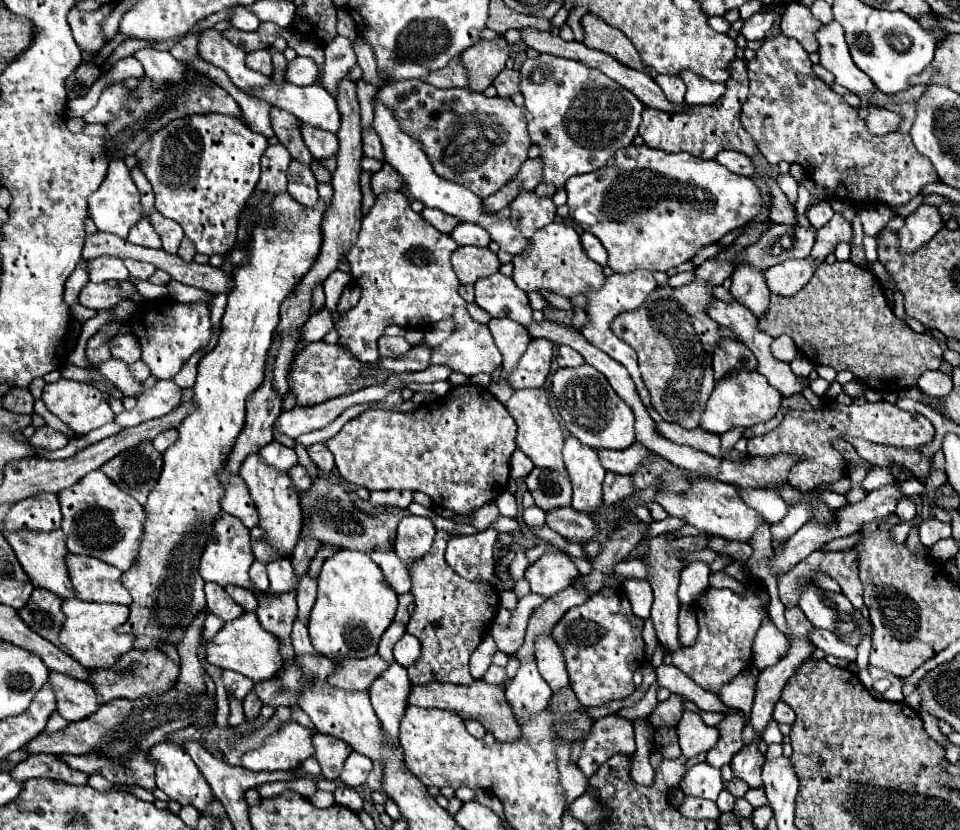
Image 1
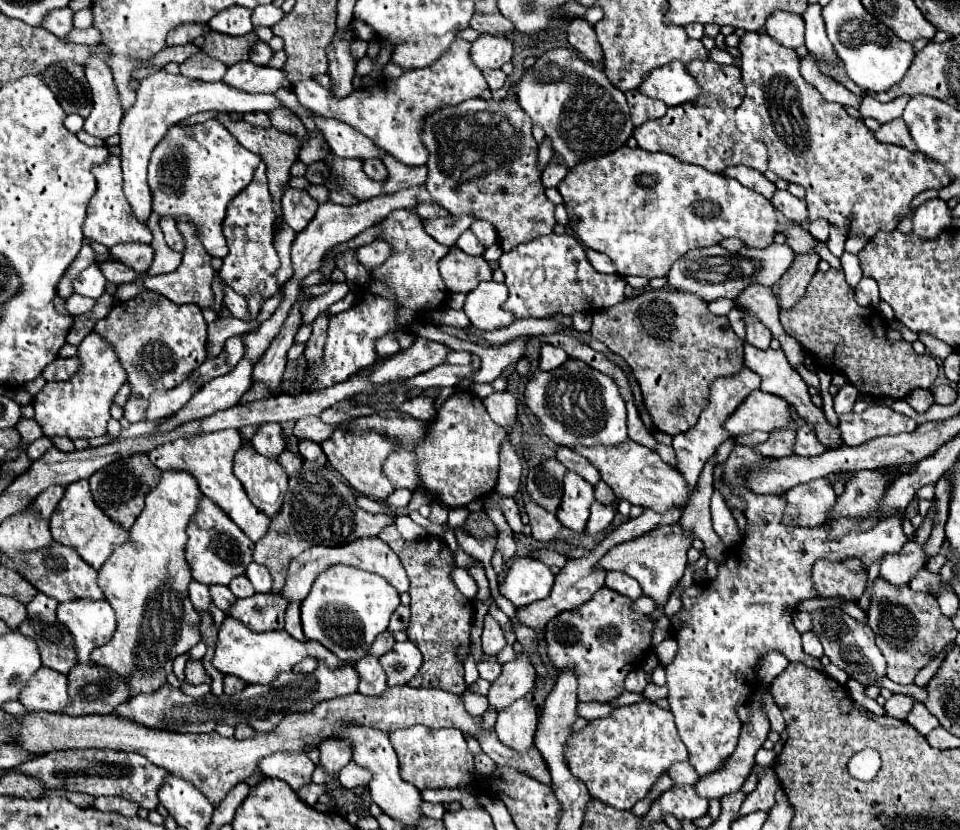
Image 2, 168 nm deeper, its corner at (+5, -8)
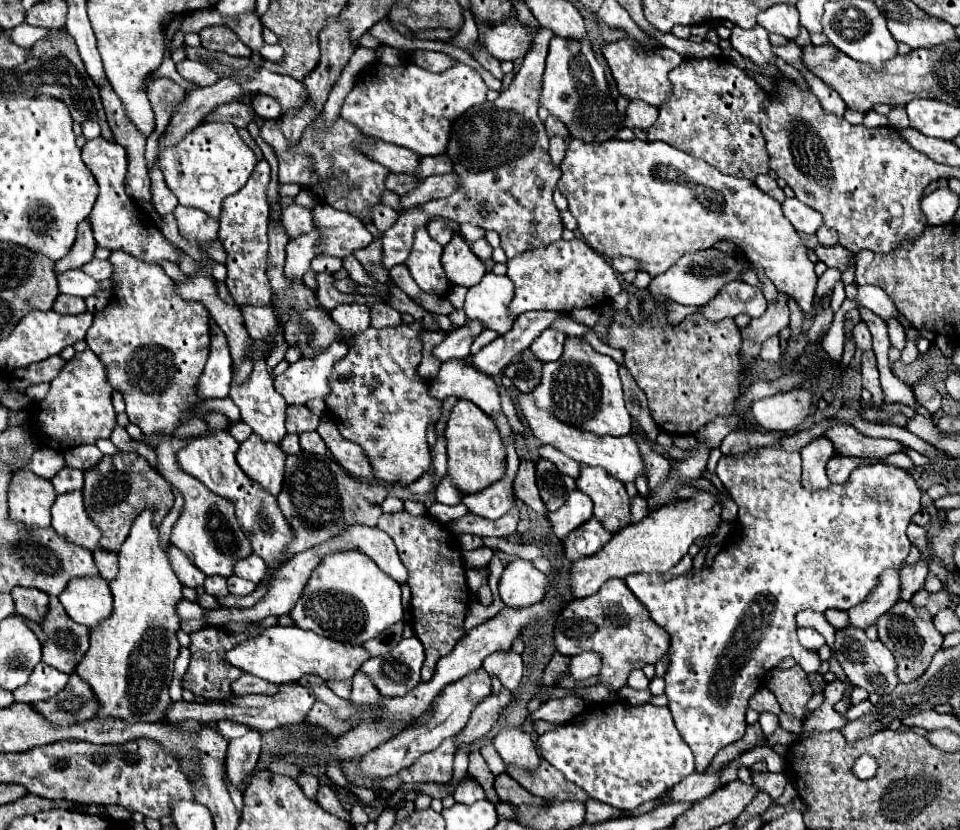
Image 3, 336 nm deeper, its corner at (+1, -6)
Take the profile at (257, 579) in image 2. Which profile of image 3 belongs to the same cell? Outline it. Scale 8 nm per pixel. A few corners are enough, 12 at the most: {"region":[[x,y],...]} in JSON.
{"region":[[256,555],[234,563],[234,575],[258,583],[266,565]]}

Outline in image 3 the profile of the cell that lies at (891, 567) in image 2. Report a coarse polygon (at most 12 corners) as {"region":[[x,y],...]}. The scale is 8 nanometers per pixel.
{"region":[[898,571],[878,585],[848,611],[848,627],[866,631],[900,595]]}

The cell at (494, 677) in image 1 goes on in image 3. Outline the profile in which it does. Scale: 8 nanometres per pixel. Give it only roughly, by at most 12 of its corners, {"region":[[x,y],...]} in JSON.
{"region":[[482,667],[444,687],[426,727],[366,753],[368,777],[388,777],[458,735],[492,693]]}

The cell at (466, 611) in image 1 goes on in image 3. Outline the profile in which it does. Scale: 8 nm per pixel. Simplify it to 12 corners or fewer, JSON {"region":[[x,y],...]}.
{"region":[[382,513],[408,569],[422,681],[464,635],[458,537],[432,517]]}

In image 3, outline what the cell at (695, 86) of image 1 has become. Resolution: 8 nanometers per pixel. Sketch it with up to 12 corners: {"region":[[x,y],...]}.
{"region":[[630,39],[602,55],[620,95],[658,107],[668,73],[684,61],[660,47],[642,55]]}

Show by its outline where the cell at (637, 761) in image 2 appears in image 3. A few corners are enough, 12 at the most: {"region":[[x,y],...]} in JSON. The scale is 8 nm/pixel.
{"region":[[588,705],[536,747],[624,811],[694,773],[670,709]]}

